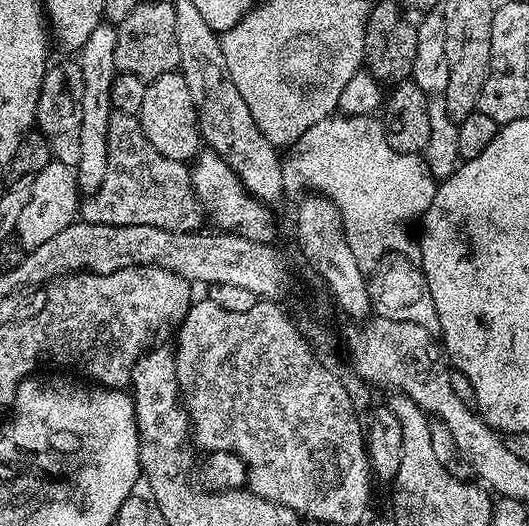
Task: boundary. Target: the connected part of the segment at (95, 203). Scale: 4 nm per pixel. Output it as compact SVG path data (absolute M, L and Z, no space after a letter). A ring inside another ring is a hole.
M140 128L133 130L117 130L114 129L109 135L109 165L106 168L106 178L102 182L102 186L96 193L88 195L80 203L79 214L86 222L102 222L103 224L111 224L112 226L130 226L131 224L147 224L155 228L163 228L164 230L180 230L182 232L197 232L202 229L201 218L203 222L203 211L201 209L201 201L197 199L197 193L193 187L193 176L190 167L184 162L176 162L175 160L167 160L167 156L163 156L155 150L153 145L147 140L147 136Z

